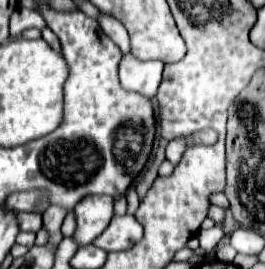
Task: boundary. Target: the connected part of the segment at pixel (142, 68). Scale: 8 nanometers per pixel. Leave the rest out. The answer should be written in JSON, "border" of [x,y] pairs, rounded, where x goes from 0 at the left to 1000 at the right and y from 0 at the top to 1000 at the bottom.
{"border":[[[472,201],[449,230],[457,320],[494,342],[532,342],[562,364],[592,349],[592,327],[608,312],[608,268],[615,268],[615,230],[600,223],[540,230],[502,201]]]}

